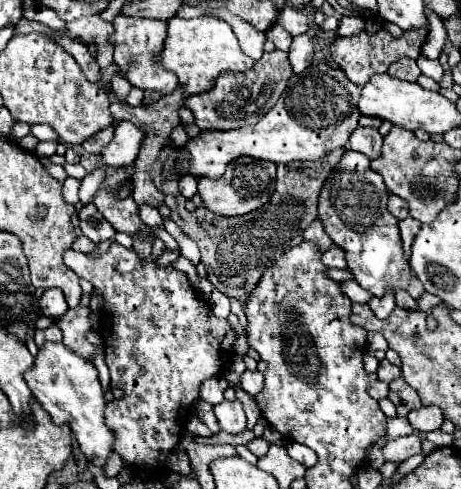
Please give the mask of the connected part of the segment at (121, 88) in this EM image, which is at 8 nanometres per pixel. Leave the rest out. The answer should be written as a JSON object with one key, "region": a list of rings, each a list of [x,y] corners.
{"region":[[[117,73],[117,75],[111,79],[111,87],[113,87],[113,91],[115,91],[117,99],[125,103],[125,97],[127,97],[127,93],[129,93],[129,89],[131,89],[129,81],[127,81],[127,79],[121,79],[121,75]]]}

